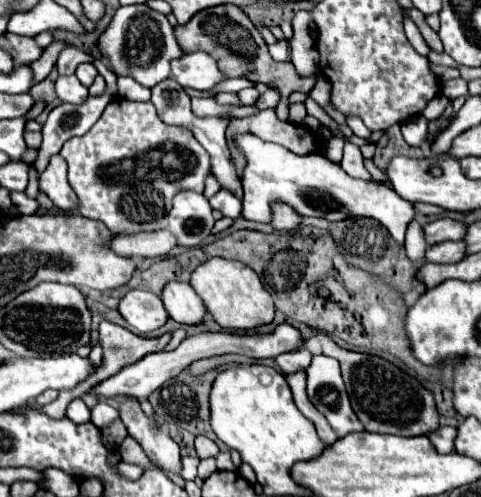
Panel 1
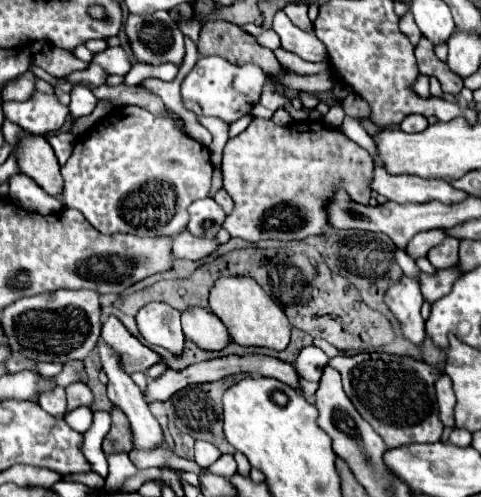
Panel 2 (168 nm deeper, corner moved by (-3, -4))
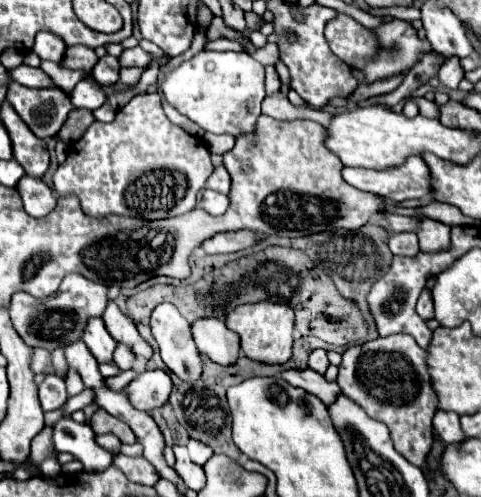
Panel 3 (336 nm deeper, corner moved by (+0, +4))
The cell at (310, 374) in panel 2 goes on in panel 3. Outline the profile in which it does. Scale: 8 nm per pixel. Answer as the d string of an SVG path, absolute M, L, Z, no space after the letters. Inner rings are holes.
M315 350L311 356L309 356L309 368L323 374L327 368L329 368L329 360L327 360L327 352L325 350Z

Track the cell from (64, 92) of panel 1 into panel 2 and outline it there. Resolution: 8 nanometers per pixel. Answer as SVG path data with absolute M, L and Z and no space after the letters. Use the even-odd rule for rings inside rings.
M76 84L72 90L70 90L70 114L72 118L80 118L80 116L88 116L96 106L96 96L92 96L92 92L82 86L82 84Z

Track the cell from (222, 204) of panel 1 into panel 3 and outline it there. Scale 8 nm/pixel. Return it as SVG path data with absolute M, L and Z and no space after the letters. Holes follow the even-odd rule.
M223 164L215 166L211 178L207 180L207 188L223 192L223 194L229 194L229 186L231 186L231 178L229 178L229 172L225 170L225 166Z

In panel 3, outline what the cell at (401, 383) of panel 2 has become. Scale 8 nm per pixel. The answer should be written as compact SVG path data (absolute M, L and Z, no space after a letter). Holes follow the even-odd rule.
M391 334L351 346L343 352L337 384L341 386L341 392L361 406L373 420L387 424L397 452L421 468L427 480L433 480L433 474L427 472L427 456L433 448L431 420L437 412L437 404L425 364L425 350L419 348L409 334Z

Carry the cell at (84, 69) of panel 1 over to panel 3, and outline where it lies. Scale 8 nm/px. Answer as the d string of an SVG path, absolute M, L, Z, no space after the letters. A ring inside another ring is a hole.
M107 54L107 56L99 58L99 62L95 64L93 78L101 86L115 86L115 84L119 84L119 70L121 70L119 60Z

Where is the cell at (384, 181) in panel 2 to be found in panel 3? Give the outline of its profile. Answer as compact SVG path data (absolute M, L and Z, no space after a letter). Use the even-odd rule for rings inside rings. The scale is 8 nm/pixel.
M409 156L401 166L385 170L367 170L367 168L343 168L343 178L365 192L403 202L411 198L427 200L429 198L429 168L421 156Z

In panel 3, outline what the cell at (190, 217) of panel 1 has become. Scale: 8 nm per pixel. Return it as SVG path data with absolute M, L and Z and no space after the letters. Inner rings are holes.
M203 190L203 196L201 196L201 206L209 212L209 214L213 214L213 216L219 216L219 214L223 214L225 210L227 210L227 206L229 206L229 198L225 196L225 194L221 194L221 192L215 192L215 190Z

